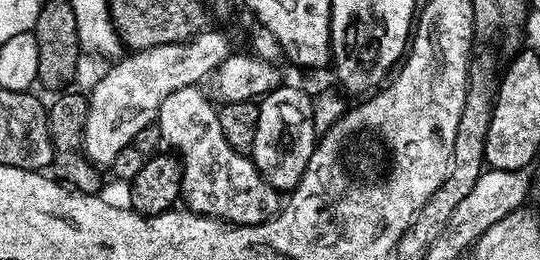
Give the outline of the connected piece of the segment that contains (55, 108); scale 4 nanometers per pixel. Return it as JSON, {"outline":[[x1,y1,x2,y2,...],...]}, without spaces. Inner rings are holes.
{"outline":[[63,88,49,94,50,98,42,101,42,114,44,115,44,131,48,131,48,151,50,163,48,173,60,185,75,189,81,193,94,193,97,190,99,172,95,169,85,155,82,147,82,129,85,127,87,107,87,94,85,92]]}

